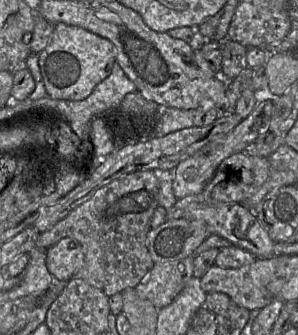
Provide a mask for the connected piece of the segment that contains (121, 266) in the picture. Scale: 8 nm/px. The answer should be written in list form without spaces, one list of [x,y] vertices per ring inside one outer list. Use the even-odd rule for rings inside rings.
[[[140,170],[127,174],[98,189],[86,202],[70,212],[50,230],[40,234],[37,247],[48,249],[65,237],[76,239],[84,252],[84,266],[74,277],[80,277],[110,297],[127,288],[135,288],[152,270],[154,262],[147,247],[147,234],[155,209],[159,206],[159,180],[153,170]]]

